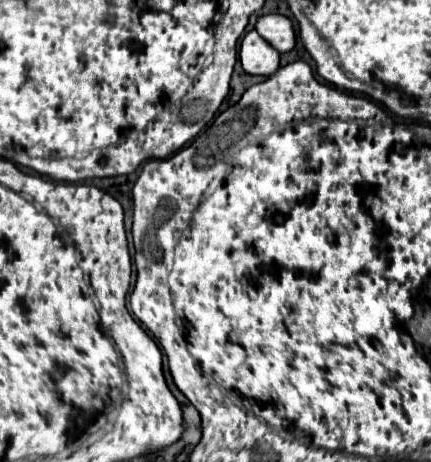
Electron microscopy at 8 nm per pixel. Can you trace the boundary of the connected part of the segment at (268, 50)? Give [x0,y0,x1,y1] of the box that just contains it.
[239,30,279,76]

